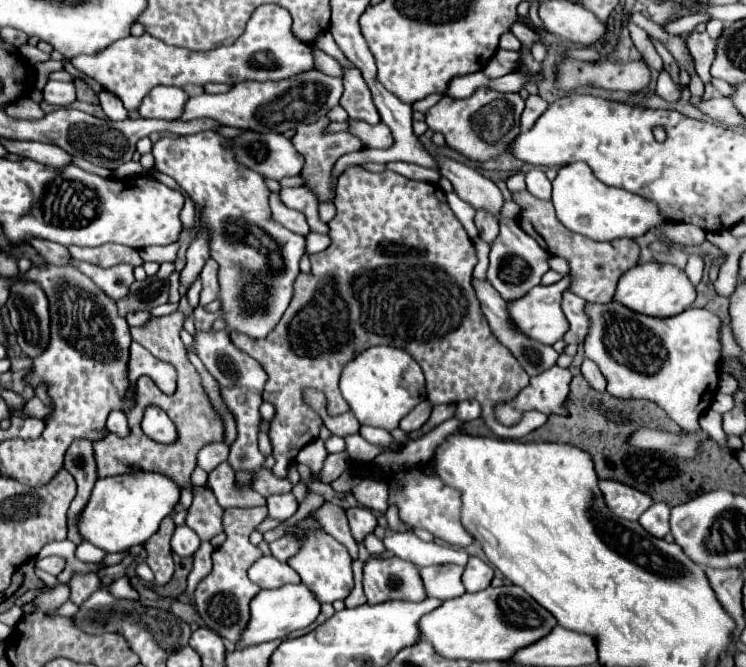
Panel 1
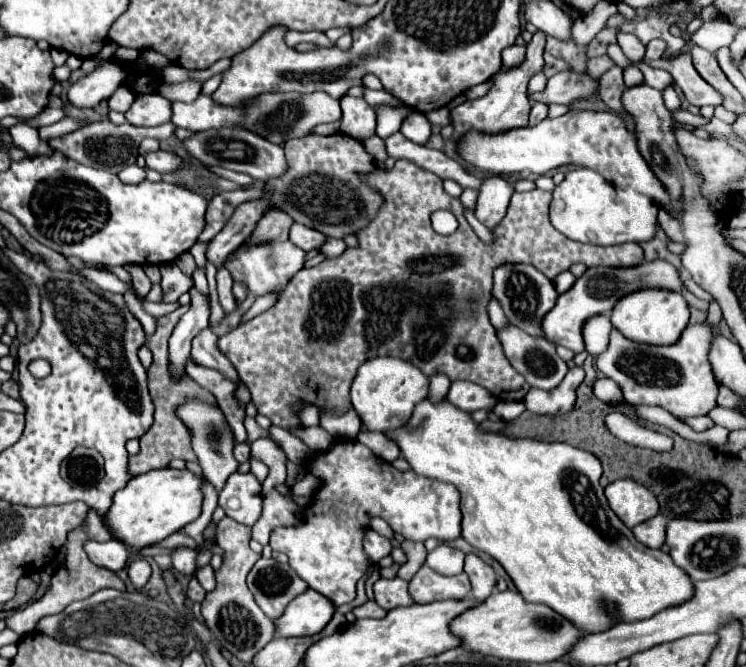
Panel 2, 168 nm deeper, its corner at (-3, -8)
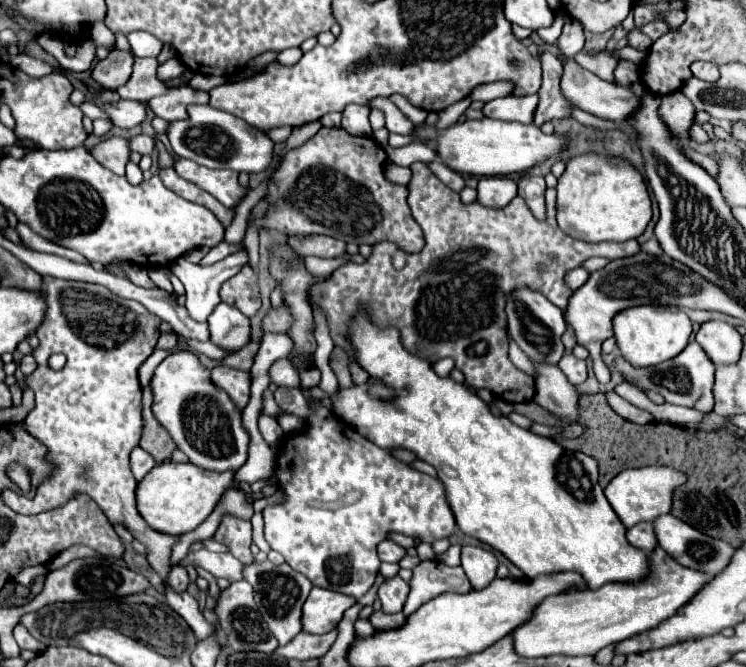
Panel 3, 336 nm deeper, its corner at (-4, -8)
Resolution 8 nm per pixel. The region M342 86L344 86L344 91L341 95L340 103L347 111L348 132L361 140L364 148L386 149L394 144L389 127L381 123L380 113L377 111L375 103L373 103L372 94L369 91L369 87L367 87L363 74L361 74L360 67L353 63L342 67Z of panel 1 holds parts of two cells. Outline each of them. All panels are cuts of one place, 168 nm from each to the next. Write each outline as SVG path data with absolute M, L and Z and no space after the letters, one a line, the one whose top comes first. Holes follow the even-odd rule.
M353 63L342 67L342 86L344 86L340 103L348 118L363 120L372 125L381 123L380 113L372 100L372 94L367 87L360 67Z
M348 118L347 124L349 124L348 132L361 140L364 148L386 149L394 144L389 127L383 123L372 125L363 120Z

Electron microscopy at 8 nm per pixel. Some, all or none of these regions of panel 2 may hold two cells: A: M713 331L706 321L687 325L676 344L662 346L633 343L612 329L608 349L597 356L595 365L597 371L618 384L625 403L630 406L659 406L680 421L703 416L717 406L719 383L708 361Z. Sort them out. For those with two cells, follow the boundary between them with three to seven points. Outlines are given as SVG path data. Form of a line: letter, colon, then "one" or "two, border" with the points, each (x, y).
A: one

